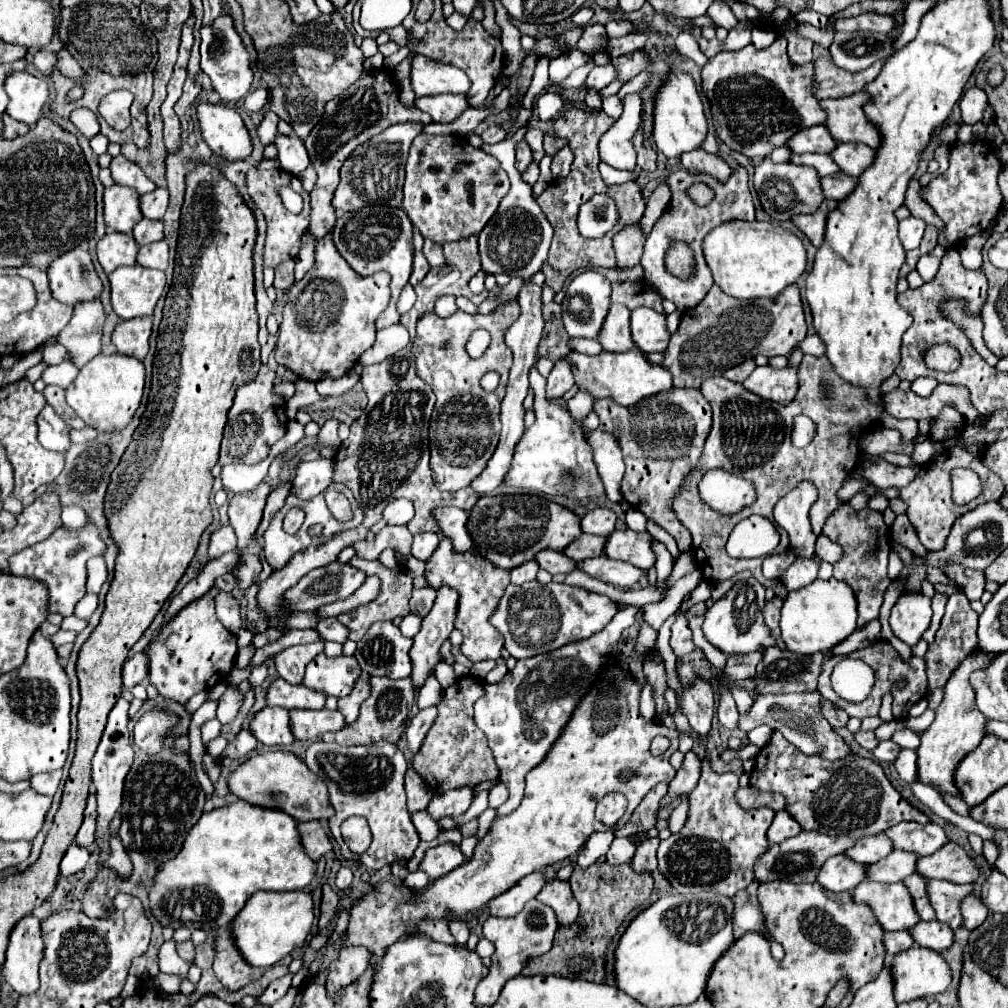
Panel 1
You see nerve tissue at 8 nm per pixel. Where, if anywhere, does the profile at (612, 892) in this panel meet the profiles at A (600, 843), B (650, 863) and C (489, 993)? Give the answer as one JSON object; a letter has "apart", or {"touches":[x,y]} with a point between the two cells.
{"A":{"touches":[582,866]},"B":{"touches":[639,871]},"C":{"touches":[541,955]}}

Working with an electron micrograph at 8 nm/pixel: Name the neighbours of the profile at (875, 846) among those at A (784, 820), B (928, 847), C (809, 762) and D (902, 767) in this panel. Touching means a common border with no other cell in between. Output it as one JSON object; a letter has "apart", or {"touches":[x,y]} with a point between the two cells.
{"A":"apart","B":{"touches":[890,839]},"C":{"touches":[870,835]},"D":"apart"}

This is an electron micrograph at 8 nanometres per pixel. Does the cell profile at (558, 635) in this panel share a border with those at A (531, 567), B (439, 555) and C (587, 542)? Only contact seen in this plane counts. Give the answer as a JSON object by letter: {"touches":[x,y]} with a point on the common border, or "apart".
{"A":{"touches":[523,583]},"B":{"touches":[492,612]},"C":"apart"}

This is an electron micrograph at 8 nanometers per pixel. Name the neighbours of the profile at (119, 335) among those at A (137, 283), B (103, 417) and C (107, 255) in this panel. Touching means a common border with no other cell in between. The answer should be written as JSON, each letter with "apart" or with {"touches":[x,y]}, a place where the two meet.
{"A":{"touches":[136,318]},"B":{"touches":[130,356]},"C":"apart"}

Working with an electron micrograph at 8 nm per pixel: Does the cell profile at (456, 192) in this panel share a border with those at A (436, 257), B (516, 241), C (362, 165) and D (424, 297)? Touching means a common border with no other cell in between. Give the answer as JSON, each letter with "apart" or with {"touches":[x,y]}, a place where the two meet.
{"A":{"touches":[434,242]},"B":{"touches":[496,210]},"C":{"touches":[404,169]},"D":{"touches":[458,240]}}

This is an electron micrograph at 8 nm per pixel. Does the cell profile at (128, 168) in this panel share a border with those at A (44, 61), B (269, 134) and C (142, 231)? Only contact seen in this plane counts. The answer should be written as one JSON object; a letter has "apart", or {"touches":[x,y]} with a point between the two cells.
{"A":"apart","B":"apart","C":"apart"}

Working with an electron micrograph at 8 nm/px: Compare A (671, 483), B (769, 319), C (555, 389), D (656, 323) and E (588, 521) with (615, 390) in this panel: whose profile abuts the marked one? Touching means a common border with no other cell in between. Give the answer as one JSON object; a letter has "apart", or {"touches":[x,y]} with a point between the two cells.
{"A":{"touches":[634,403]},"B":{"touches":[670,373]},"C":{"touches":[570,369]},"D":{"touches":[641,350]},"E":"apart"}

